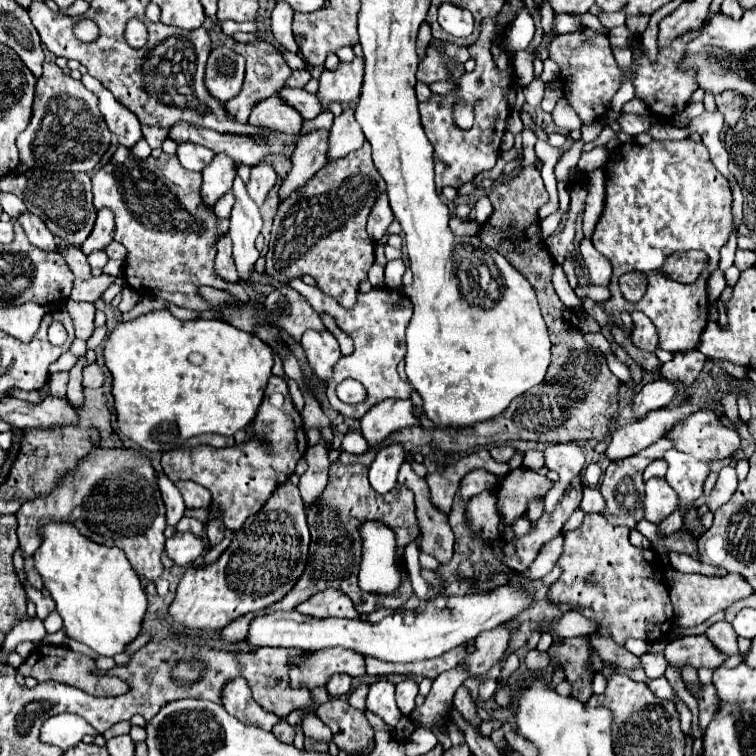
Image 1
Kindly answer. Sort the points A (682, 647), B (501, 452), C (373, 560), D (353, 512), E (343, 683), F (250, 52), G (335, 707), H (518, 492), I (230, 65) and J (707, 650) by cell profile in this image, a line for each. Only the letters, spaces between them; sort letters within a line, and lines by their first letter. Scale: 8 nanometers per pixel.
A J
B
C
D
E
F
G
H
I

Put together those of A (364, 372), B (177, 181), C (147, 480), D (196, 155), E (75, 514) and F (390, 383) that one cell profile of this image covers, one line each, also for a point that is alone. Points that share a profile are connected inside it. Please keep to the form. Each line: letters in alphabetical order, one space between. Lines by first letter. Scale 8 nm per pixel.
A F
B
C E
D

